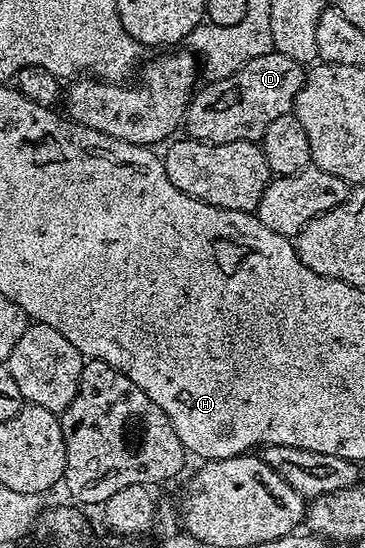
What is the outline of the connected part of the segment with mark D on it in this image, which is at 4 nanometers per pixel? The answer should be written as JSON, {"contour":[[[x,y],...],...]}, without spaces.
{"contour":[[[277,52],[248,60],[236,72],[207,81],[207,86],[203,85],[190,99],[184,119],[185,137],[208,144],[261,143],[268,124],[293,111],[303,77],[303,63]]]}

